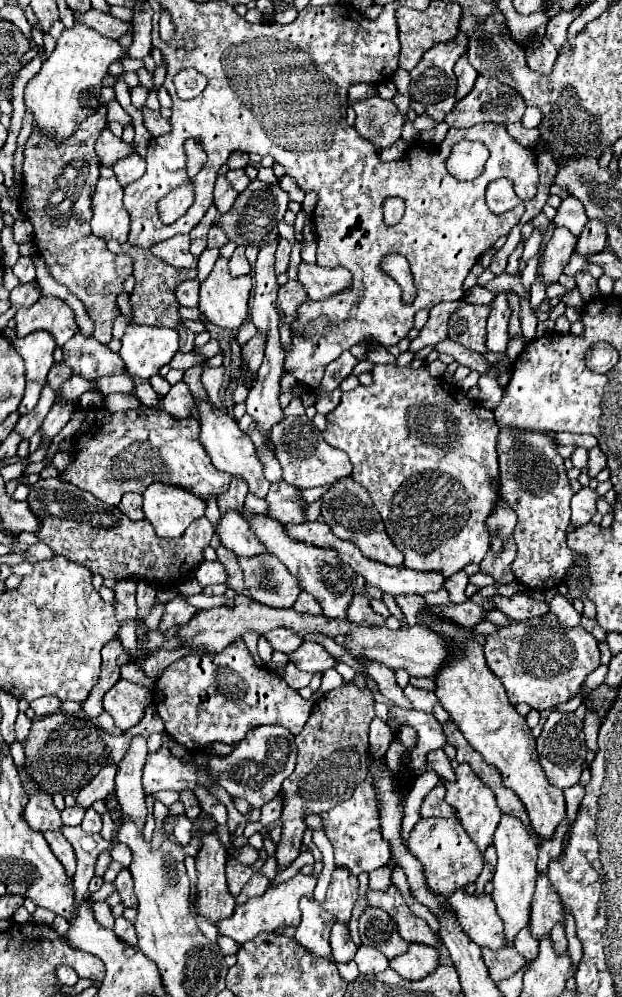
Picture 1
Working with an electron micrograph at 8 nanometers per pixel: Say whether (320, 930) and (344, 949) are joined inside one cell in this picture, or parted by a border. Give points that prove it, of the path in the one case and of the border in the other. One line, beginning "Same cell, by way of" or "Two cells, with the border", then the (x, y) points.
Two cells, with the border (332, 960), (330, 935), (332, 932), (332, 927), (337, 922)

